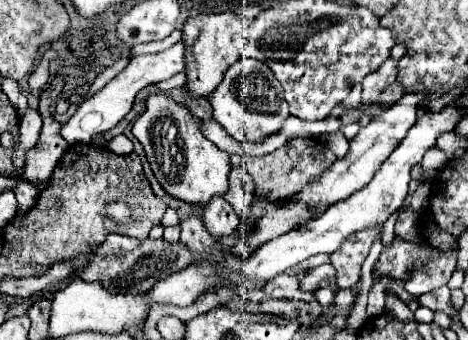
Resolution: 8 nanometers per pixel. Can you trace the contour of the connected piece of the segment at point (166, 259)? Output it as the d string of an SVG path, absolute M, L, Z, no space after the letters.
M110 234L94 252L94 256L88 260L86 266L76 268L66 280L60 280L58 284L50 284L46 286L40 294L32 294L32 298L26 298L28 304L36 304L42 298L50 298L52 294L56 294L58 290L66 288L74 278L86 280L86 282L102 282L106 290L110 292L120 292L120 294L144 294L148 292L156 282L160 282L162 278L168 278L174 272L184 270L190 264L190 254L186 246L180 246L180 242L176 244L168 244L164 242L164 238L160 240L136 240L136 238L128 238L128 236L120 236L120 234Z

